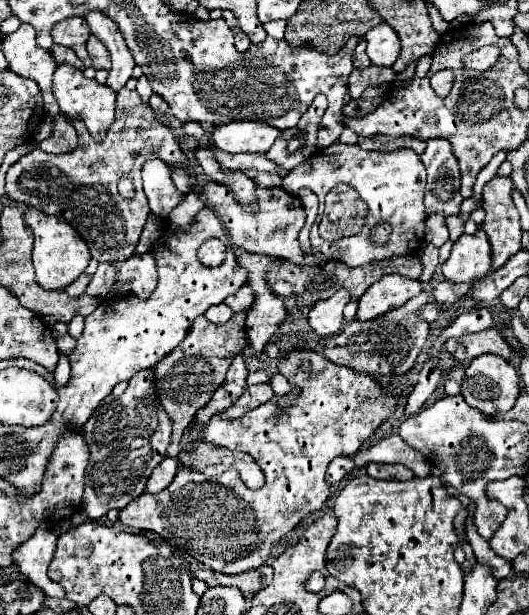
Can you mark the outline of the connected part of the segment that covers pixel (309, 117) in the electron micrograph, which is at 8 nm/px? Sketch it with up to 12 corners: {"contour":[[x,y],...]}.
{"contour":[[318,95],[298,125],[280,133],[266,157],[290,171],[318,153],[328,107]]}

